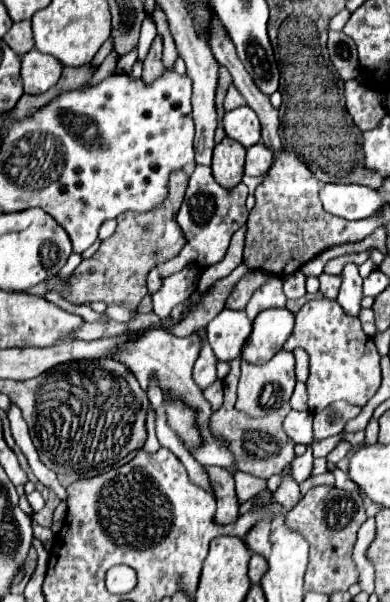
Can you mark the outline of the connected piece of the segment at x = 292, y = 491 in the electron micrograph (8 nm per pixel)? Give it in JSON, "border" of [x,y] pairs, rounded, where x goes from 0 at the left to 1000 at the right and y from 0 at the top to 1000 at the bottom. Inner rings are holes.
{"border":[[[731,781],[731,784],[726,784],[731,797],[721,801],[715,814],[700,821],[700,831],[705,831],[705,834],[715,834],[715,837],[726,841],[726,847],[731,847],[731,850],[741,850],[741,847],[767,834],[767,827],[772,827],[772,821],[767,821],[767,804],[762,804],[762,801],[751,801],[751,797],[736,791],[736,784],[741,784],[741,781]]]}

